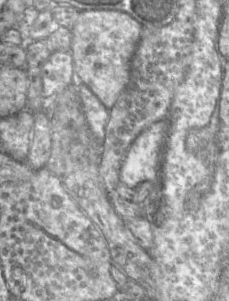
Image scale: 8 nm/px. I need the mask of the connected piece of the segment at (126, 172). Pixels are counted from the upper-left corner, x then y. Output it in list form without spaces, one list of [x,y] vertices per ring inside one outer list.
[[[167,119],[153,123],[143,130],[128,148],[119,170],[119,182],[130,188],[148,181],[159,183],[160,190],[160,163],[167,133]]]

